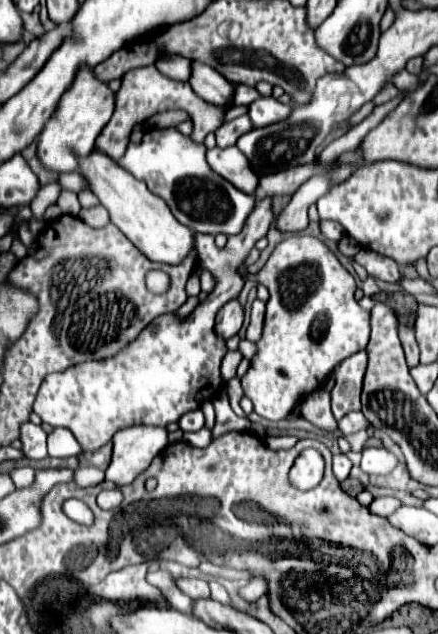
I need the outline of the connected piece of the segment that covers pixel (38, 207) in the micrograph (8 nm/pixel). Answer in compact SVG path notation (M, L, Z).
M57 181L41 186L35 198L30 202L30 208L36 220L42 220L44 210L51 204L56 204L60 192L62 192L62 186Z

